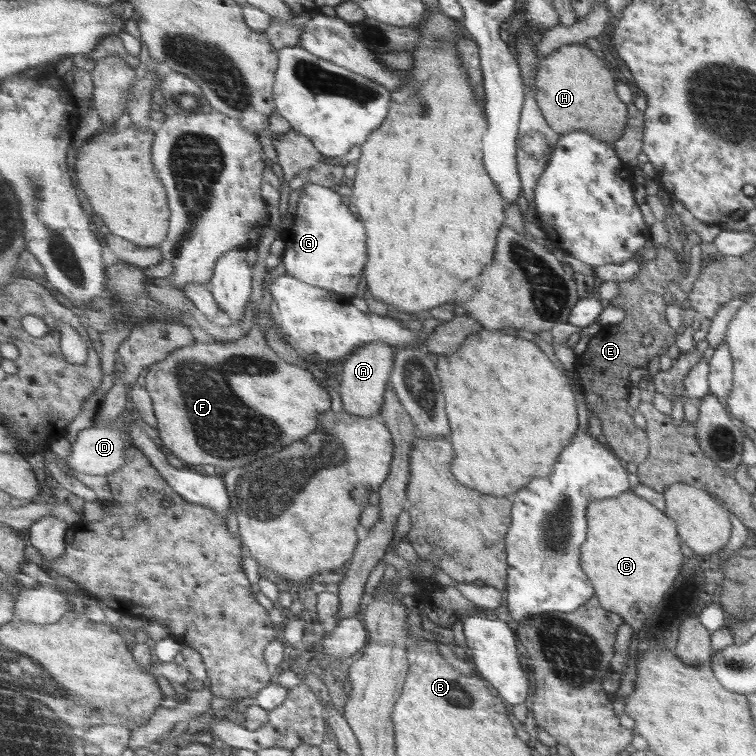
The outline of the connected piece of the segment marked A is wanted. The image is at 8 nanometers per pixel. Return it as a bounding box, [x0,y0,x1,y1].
[338,341,394,418]

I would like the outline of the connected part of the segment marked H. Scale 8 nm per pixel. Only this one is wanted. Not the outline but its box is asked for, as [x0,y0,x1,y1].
[535,44,628,143]

